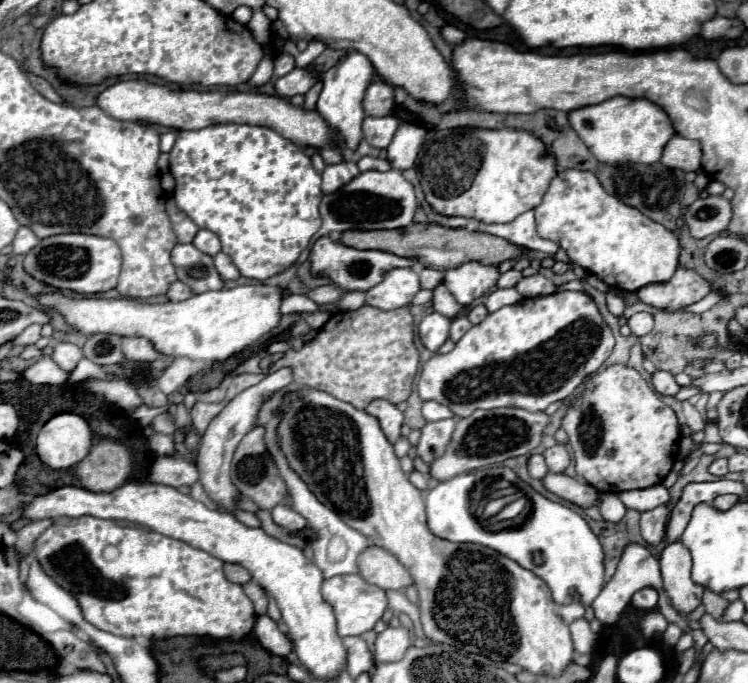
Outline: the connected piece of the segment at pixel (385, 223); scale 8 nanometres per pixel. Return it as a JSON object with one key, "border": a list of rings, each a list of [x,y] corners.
{"border":[[[400,170],[388,172],[360,172],[358,178],[352,178],[342,190],[334,194],[324,194],[320,204],[322,228],[314,238],[330,236],[332,232],[342,234],[346,230],[378,230],[378,228],[406,228],[412,224],[414,212],[418,208],[414,186],[400,174]]]}

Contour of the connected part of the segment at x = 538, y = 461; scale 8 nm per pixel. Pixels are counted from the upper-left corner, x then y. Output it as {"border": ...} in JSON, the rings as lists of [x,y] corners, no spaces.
{"border":[[[534,454],[530,456],[528,460],[528,472],[532,478],[544,478],[548,474],[548,466],[546,466],[546,460],[542,454]]]}

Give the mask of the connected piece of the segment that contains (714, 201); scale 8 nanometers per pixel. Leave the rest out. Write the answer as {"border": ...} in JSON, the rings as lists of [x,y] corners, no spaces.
{"border":[[[706,196],[698,198],[690,204],[688,212],[684,214],[684,222],[690,228],[694,238],[706,238],[720,234],[728,228],[732,220],[732,206],[730,200],[724,196]]]}

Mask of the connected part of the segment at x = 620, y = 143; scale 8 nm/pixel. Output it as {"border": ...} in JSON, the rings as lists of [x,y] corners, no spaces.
{"border":[[[614,96],[594,106],[582,106],[568,112],[568,122],[588,146],[588,150],[600,162],[610,166],[624,162],[654,164],[660,160],[666,142],[676,134],[668,114],[644,98],[634,100],[626,96]]]}

